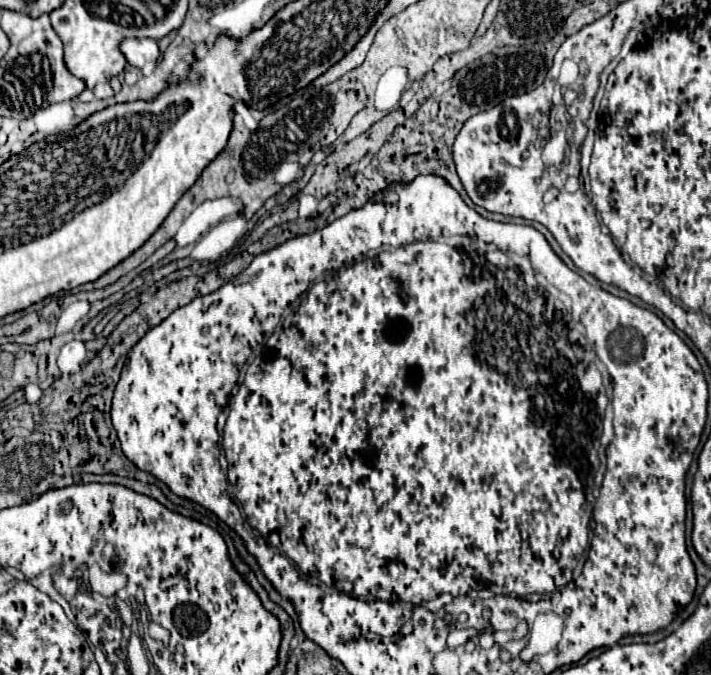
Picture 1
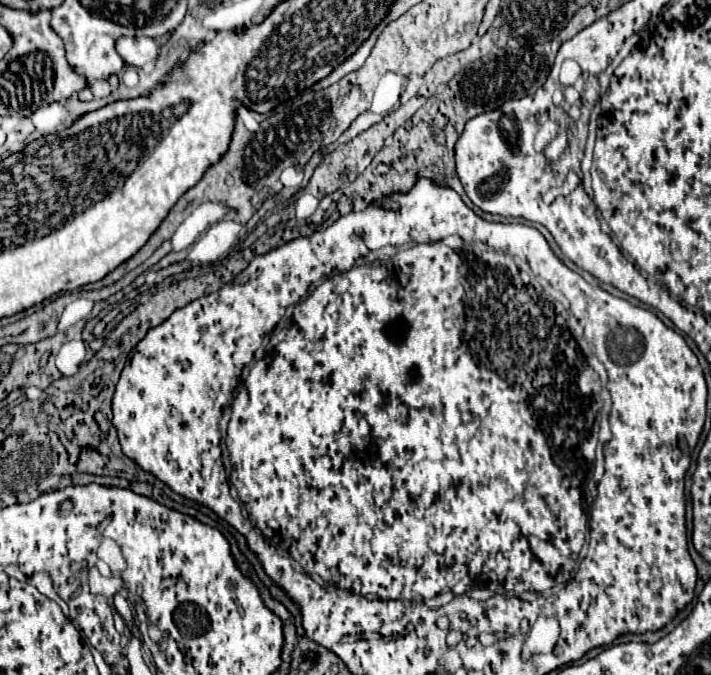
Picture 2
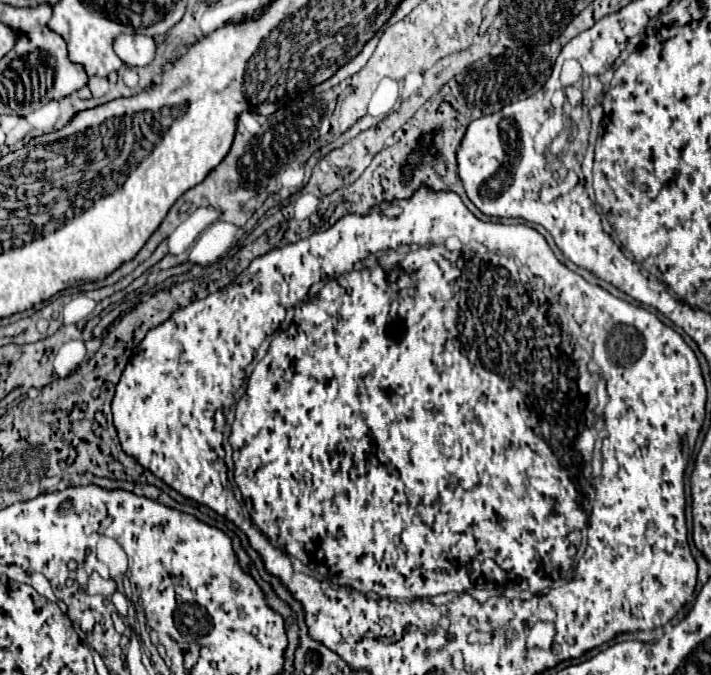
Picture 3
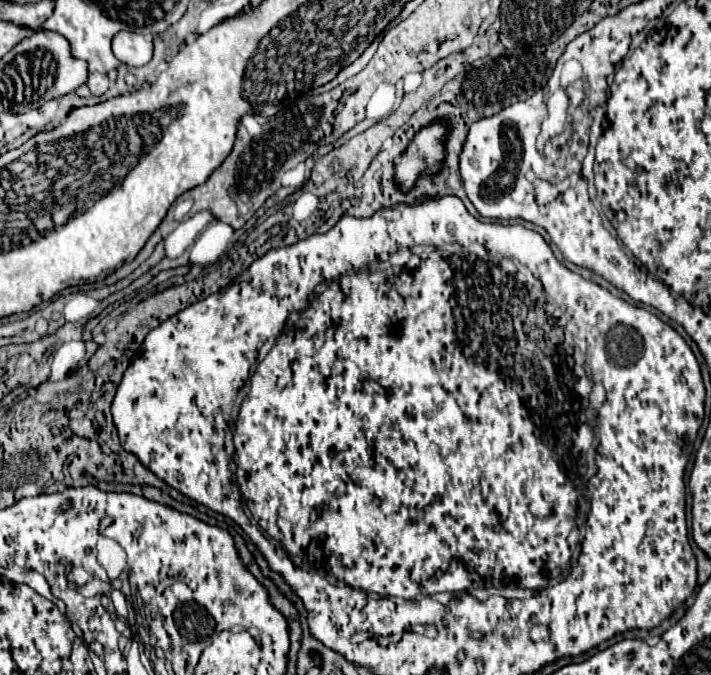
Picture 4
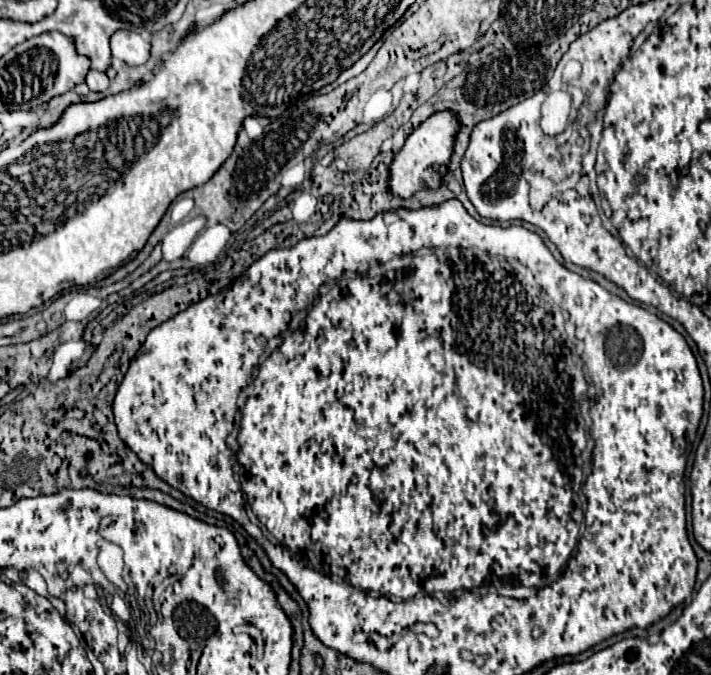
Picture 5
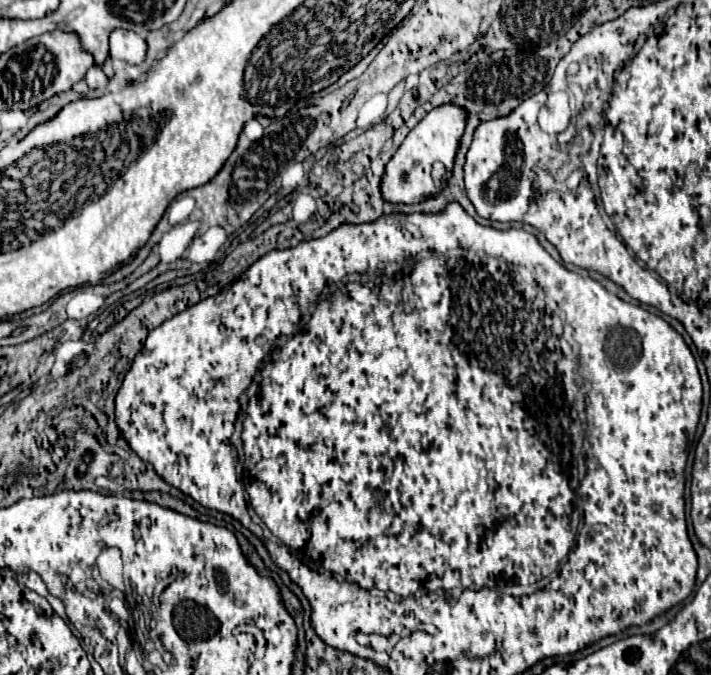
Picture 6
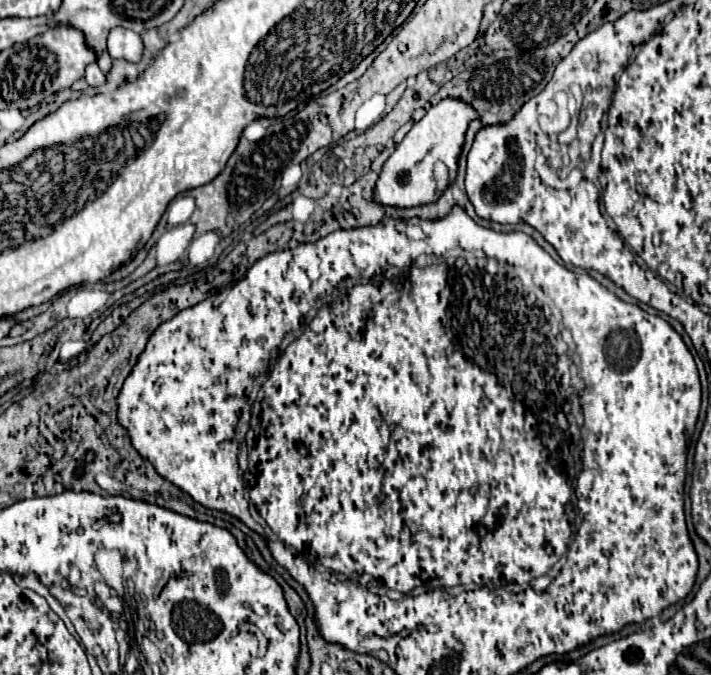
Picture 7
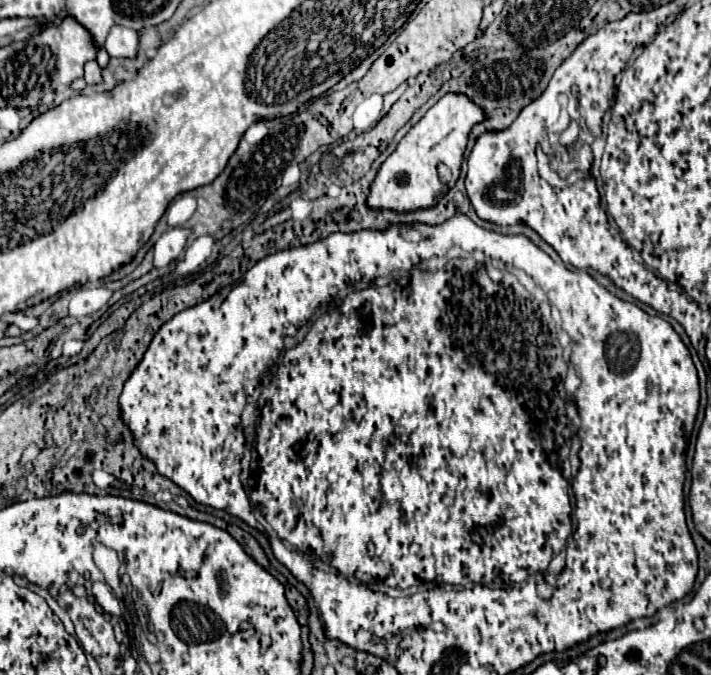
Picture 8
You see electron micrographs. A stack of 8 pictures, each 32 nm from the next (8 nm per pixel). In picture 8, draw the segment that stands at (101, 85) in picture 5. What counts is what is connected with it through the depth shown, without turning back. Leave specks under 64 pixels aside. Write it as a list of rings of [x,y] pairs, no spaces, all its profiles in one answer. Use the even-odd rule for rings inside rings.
[[[90,60],[88,64],[84,64],[84,80],[86,80],[86,84],[100,82],[100,66],[96,64],[96,60]]]

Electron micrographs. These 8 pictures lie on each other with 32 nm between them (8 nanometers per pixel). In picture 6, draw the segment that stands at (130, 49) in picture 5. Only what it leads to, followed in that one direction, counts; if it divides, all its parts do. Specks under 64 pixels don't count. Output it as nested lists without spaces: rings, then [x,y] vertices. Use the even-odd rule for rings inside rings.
[[[116,28],[110,34],[110,56],[128,64],[140,64],[146,56],[146,40],[132,30]]]

